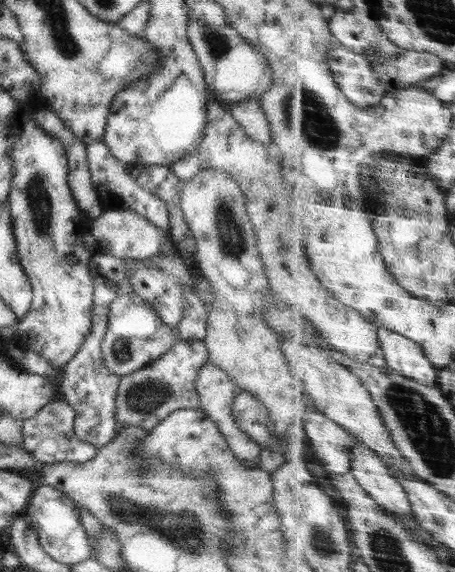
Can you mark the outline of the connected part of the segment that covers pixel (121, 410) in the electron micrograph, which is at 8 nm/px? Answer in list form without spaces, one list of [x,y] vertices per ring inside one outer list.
[[[178,338],[165,355],[132,374],[121,376],[116,394],[116,417],[122,427],[134,425],[151,430],[174,410],[191,408],[200,411],[200,395],[196,391],[196,378],[200,368],[210,362],[204,341]]]

